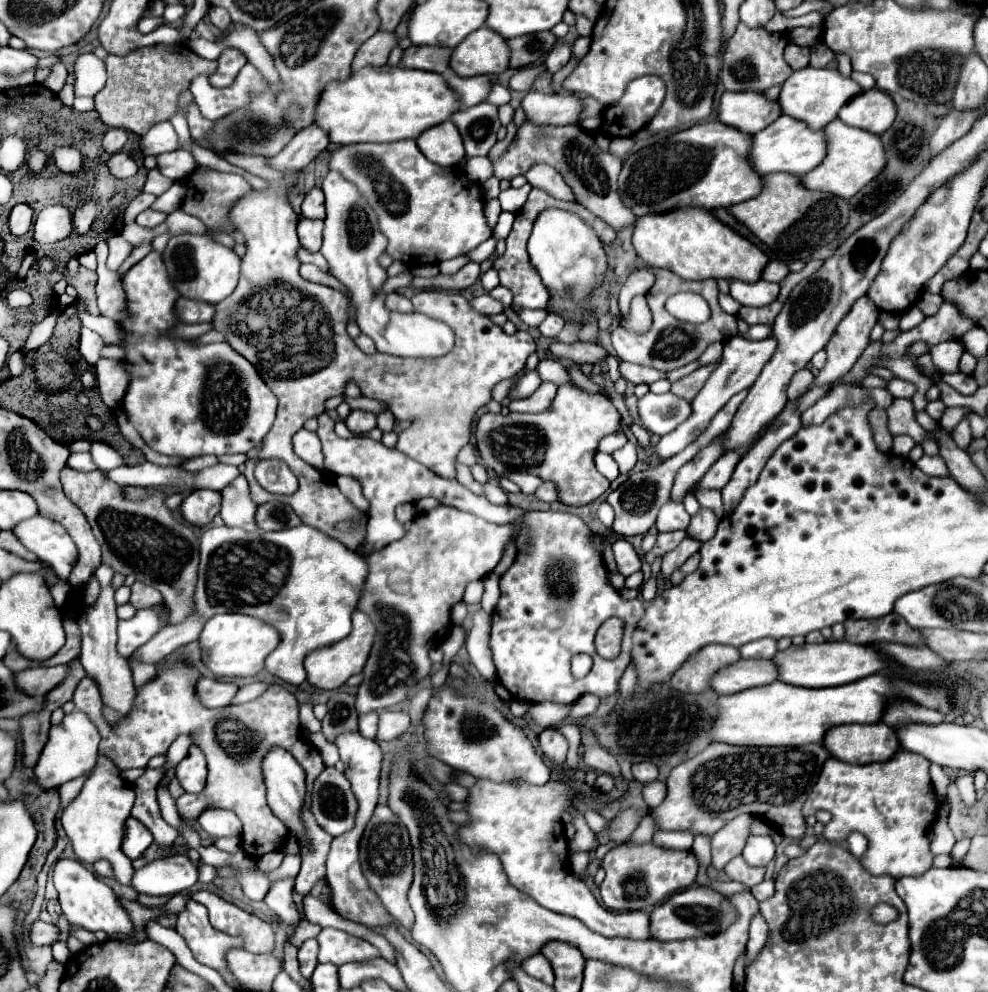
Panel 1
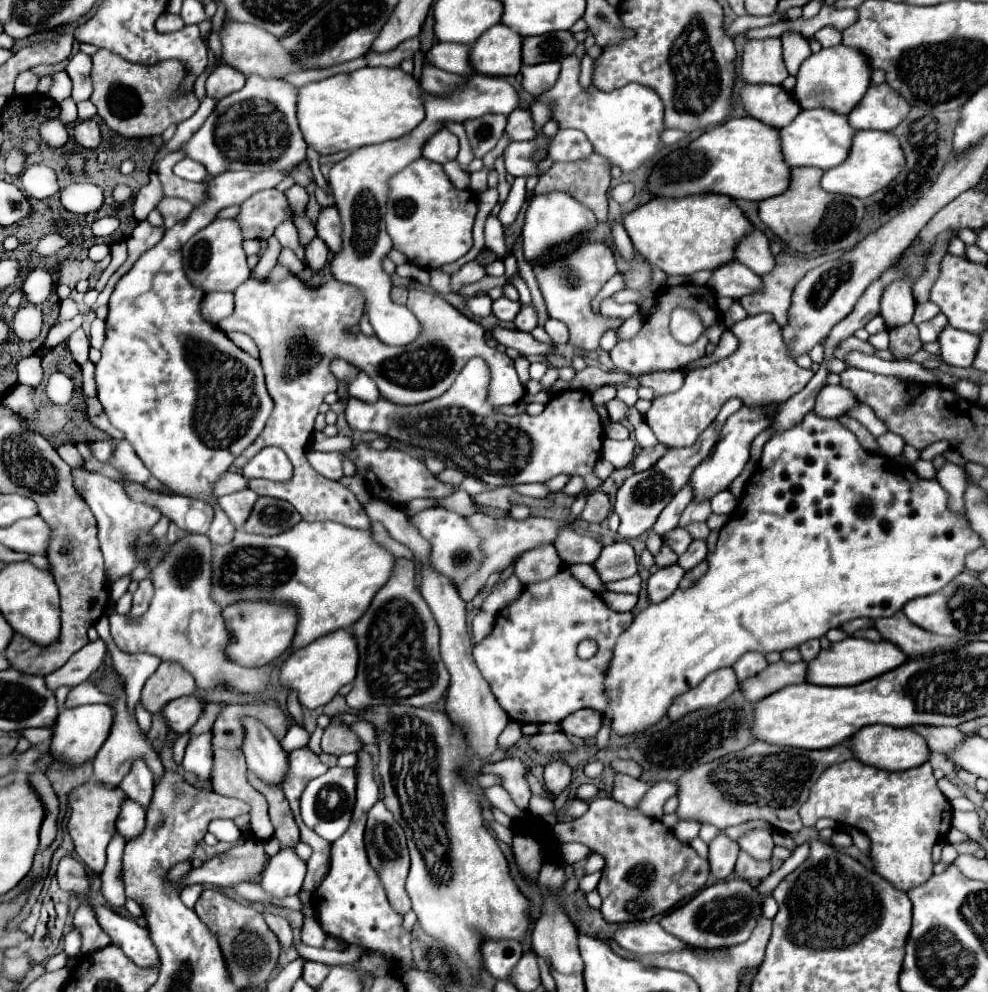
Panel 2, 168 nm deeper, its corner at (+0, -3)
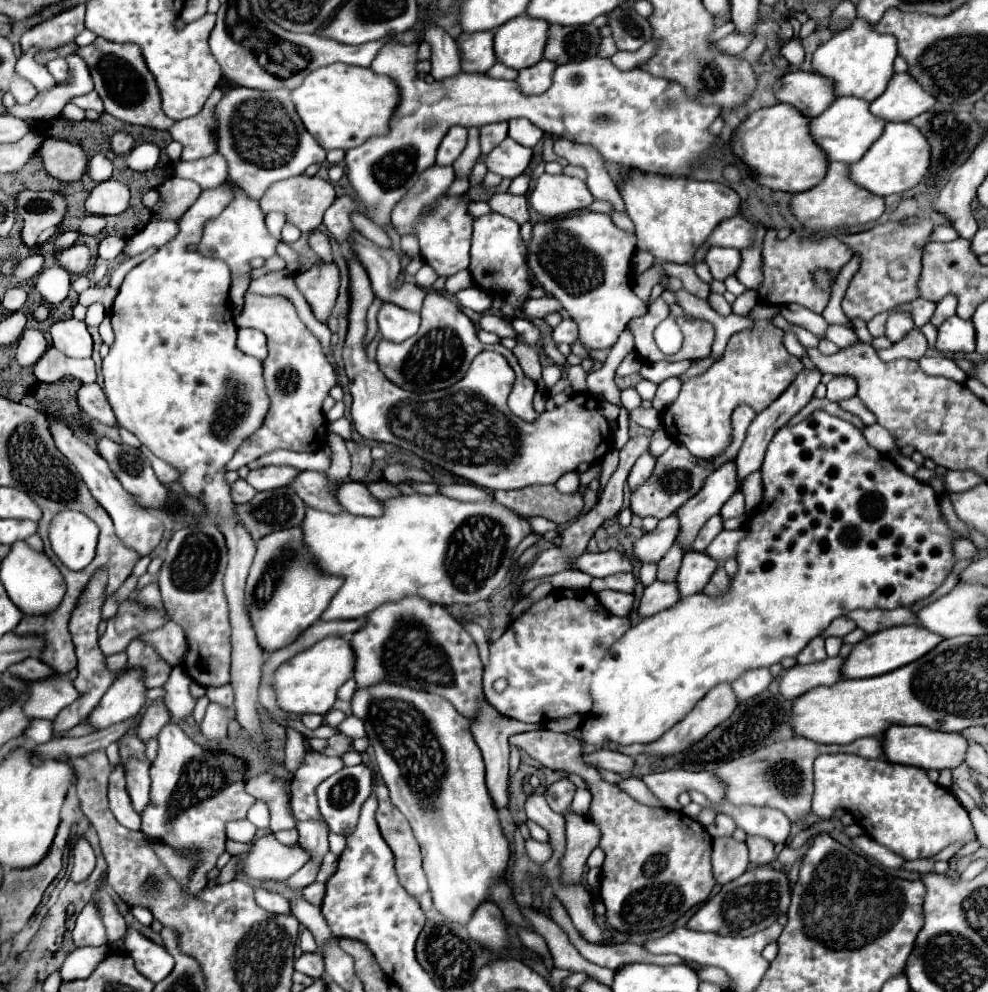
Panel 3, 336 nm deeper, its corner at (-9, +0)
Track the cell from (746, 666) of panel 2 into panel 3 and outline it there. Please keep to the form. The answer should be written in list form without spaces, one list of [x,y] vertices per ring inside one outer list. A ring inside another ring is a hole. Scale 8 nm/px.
[[[769,668],[747,670],[747,672],[743,672],[733,682],[733,690],[735,690],[739,702],[743,702],[745,698],[755,698],[763,690],[767,690],[767,686],[771,684],[771,680],[773,680],[773,676],[771,676],[771,670]]]

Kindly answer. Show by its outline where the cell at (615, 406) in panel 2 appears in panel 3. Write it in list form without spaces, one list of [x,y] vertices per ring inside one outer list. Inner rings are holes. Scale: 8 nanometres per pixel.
[[[635,408],[629,412],[629,420],[637,422],[639,426],[647,428],[647,430],[657,430],[661,428],[661,412],[655,408]]]

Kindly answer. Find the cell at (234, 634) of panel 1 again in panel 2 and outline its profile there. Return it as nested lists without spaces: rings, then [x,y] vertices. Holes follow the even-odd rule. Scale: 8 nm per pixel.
[[[238,601],[236,605],[228,605],[222,611],[226,629],[232,635],[228,645],[228,657],[240,663],[242,667],[262,667],[282,655],[286,647],[290,647],[294,629],[298,623],[296,609],[288,603],[276,601]]]

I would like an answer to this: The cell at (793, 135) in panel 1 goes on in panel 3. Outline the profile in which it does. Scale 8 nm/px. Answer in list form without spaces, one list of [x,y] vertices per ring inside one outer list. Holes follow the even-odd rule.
[[[835,98],[833,104],[821,116],[811,118],[809,132],[811,132],[813,140],[817,142],[817,146],[825,152],[829,162],[853,164],[859,158],[863,158],[863,154],[869,150],[869,146],[881,136],[883,126],[885,126],[885,122],[881,122],[881,118],[875,118],[869,112],[867,102],[859,102],[857,98]]]

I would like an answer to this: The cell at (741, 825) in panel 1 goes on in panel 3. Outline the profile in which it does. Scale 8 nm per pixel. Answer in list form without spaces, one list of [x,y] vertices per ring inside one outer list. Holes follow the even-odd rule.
[[[715,838],[713,840],[713,876],[717,884],[727,884],[729,880],[735,880],[747,870],[747,866],[749,866],[749,860],[747,860],[745,842],[737,842],[735,838]]]

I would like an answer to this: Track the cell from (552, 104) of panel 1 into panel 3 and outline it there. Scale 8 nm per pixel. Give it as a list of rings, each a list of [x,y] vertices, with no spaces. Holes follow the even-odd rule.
[[[513,118],[513,120],[509,120],[509,136],[513,140],[517,140],[519,144],[533,148],[541,140],[543,130],[537,128],[537,126],[533,126],[525,118]]]

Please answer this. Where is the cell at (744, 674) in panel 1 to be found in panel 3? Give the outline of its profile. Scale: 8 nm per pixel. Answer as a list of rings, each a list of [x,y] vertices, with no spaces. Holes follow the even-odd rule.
[[[825,658],[813,664],[795,664],[785,670],[779,680],[781,696],[793,700],[815,686],[831,686],[841,680],[841,664],[843,658]]]

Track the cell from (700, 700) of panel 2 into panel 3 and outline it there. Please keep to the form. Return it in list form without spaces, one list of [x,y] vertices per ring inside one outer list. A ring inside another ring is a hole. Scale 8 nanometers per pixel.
[[[729,682],[717,684],[713,690],[709,690],[709,692],[695,704],[695,708],[693,708],[681,722],[677,722],[671,730],[667,730],[657,742],[647,744],[647,746],[641,746],[641,744],[619,746],[619,744],[615,744],[615,742],[609,742],[607,748],[619,750],[619,752],[623,752],[623,754],[627,754],[627,756],[637,756],[637,754],[641,754],[641,752],[649,752],[649,754],[675,754],[675,752],[685,750],[689,744],[697,742],[697,738],[703,738],[709,730],[713,730],[713,726],[719,726],[721,722],[725,722],[725,718],[729,718],[729,714],[735,710],[735,706],[737,706],[737,696],[735,696],[735,692],[733,692],[733,686],[731,686]]]

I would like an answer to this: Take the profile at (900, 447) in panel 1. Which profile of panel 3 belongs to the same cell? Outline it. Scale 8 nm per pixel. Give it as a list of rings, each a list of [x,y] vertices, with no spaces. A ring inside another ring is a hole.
[[[879,424],[867,426],[865,432],[863,432],[863,436],[867,438],[867,442],[869,442],[873,448],[877,448],[877,450],[881,450],[881,452],[885,452],[885,454],[897,448],[895,436],[893,436],[889,430],[885,430],[883,426],[879,426]]]

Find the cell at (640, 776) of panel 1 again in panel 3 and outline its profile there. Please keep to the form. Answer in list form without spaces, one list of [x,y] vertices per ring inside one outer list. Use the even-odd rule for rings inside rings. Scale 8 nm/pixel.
[[[597,750],[593,754],[587,754],[585,760],[597,768],[605,768],[617,774],[627,774],[633,770],[635,760],[631,756],[625,756],[621,752],[613,752],[613,750]]]

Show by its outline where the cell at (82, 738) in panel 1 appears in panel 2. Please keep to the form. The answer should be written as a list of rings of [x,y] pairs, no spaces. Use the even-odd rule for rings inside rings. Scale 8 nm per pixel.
[[[78,705],[74,709],[64,709],[58,715],[56,727],[54,727],[54,737],[52,737],[52,753],[72,765],[80,765],[96,755],[96,751],[102,747],[106,741],[110,727],[112,727],[112,705]]]

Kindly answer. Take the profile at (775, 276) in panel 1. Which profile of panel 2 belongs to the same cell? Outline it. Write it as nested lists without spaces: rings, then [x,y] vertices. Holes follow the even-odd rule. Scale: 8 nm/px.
[[[752,229],[752,233],[748,233],[740,245],[736,245],[736,259],[750,267],[756,275],[766,275],[774,267],[768,237],[760,229]]]

